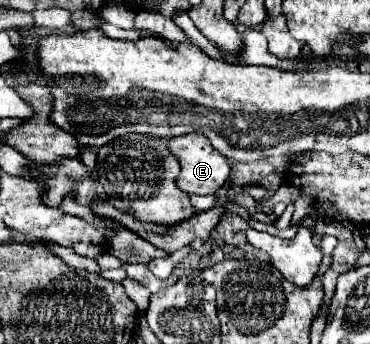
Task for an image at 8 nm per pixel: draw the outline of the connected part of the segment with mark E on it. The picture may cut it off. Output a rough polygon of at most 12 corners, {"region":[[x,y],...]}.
{"region":[[201,133],[171,137],[181,191],[215,195],[231,171]]}

